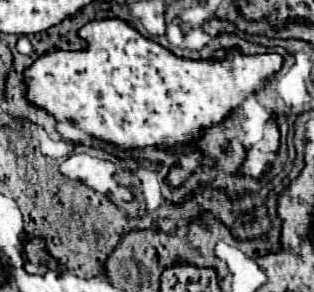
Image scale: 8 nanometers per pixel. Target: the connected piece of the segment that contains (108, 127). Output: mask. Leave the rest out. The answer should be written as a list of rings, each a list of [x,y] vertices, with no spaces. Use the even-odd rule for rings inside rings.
[[[120,19],[92,21],[80,29],[80,37],[88,41],[86,51],[54,51],[42,55],[32,67],[24,71],[28,81],[28,99],[44,107],[56,119],[72,121],[88,135],[112,141],[124,149],[138,147],[182,147],[184,155],[180,165],[174,167],[168,175],[172,187],[178,187],[202,161],[198,153],[186,149],[186,145],[200,135],[204,127],[210,127],[222,121],[234,107],[240,107],[248,93],[254,93],[266,77],[270,77],[276,69],[282,67],[282,57],[276,53],[268,55],[242,55],[232,49],[228,59],[222,63],[210,61],[188,61],[178,59],[162,45],[144,39],[136,29]]]

